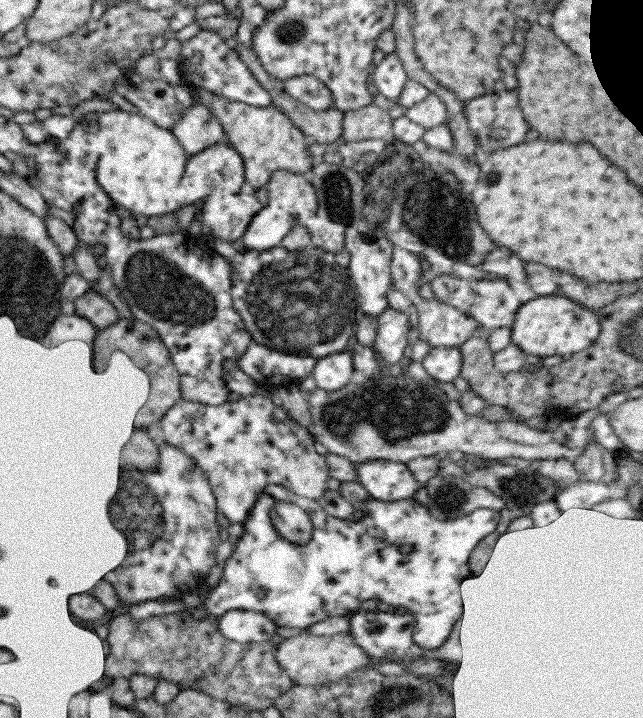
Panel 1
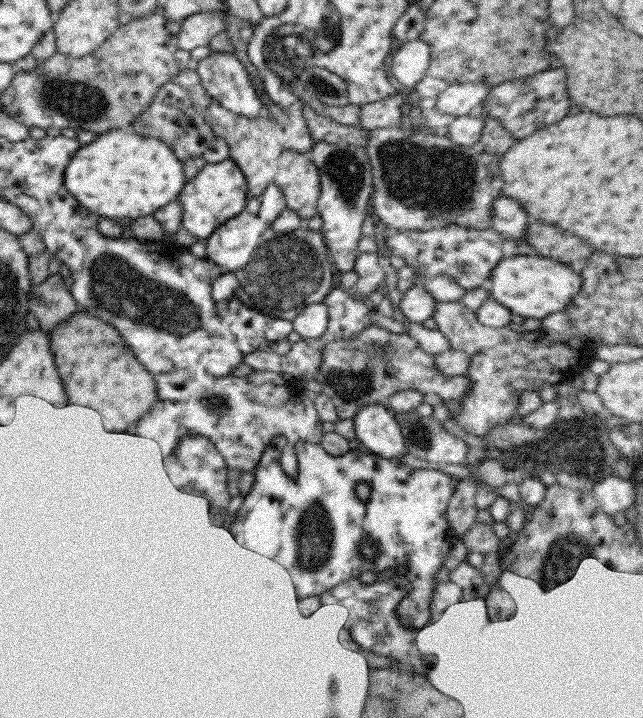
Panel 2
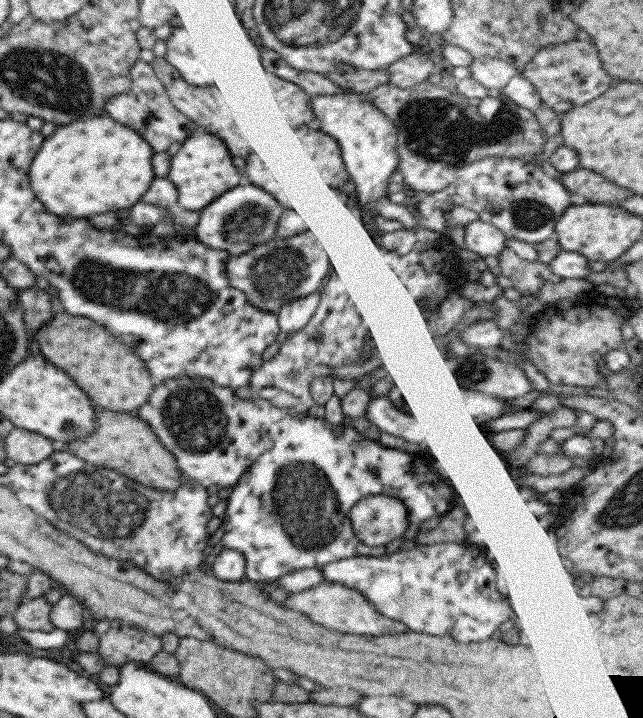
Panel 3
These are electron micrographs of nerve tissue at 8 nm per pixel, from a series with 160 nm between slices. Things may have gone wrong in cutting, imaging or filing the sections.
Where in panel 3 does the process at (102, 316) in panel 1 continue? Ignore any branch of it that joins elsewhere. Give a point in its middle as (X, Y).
(36, 308)

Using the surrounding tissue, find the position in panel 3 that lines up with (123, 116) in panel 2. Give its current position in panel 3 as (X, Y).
(93, 94)

